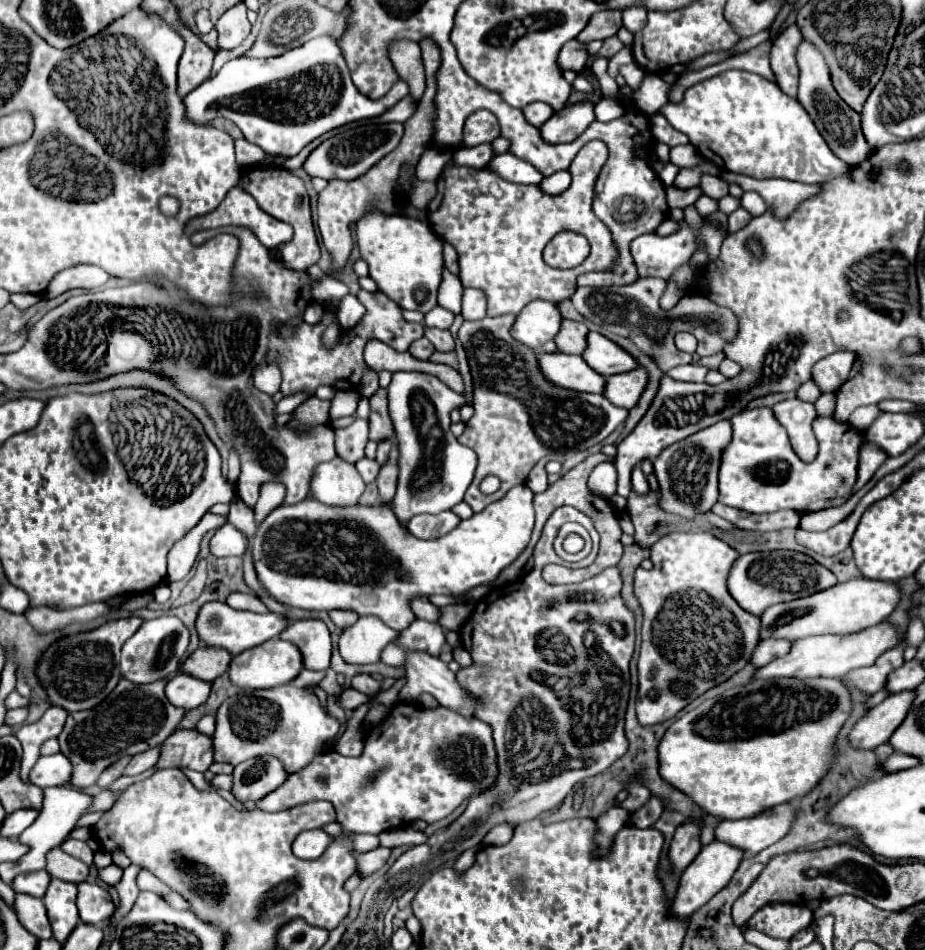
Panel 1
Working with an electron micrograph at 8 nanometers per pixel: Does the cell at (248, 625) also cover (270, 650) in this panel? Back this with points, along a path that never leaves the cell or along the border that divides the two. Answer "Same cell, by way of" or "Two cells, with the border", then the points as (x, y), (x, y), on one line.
Two cells, with the border (232, 656), (243, 653), (247, 649), (257, 647), (257, 645), (262, 645), (269, 639), (278, 638)

